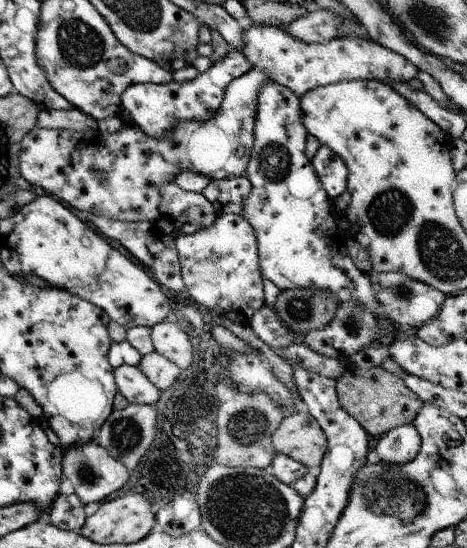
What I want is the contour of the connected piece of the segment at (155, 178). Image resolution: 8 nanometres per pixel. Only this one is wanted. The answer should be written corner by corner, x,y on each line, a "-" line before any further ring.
253,66
249,72
241,75
238,79
231,81
231,84
225,89
224,99
216,111
214,118
209,120
189,120
187,122
180,122
176,124
176,129
173,131
172,141
171,134
167,138
162,138
159,140
152,139
141,132
141,129
135,123
125,124
124,127
119,131
119,133
114,135
104,135
101,134
99,130
85,131
85,132
75,132
72,130
61,130
58,128
39,128
36,126
30,133
25,135
25,138
21,141
19,161
19,172
20,175
31,184
33,189
35,187
43,188
50,195
55,195
57,199
61,202
67,203
69,207
73,207
73,210
92,212
97,216
103,217
104,219
115,219
123,222
158,222
161,218
159,213
160,204
160,193
159,191
163,189
165,183
172,182
173,179
182,170
190,170
197,174
205,175
209,179
221,180
227,177
240,177
247,174
248,164
251,162
252,151
255,149
255,128
256,119
258,115
258,103
260,91
264,86
267,86
270,81
270,77
259,67

